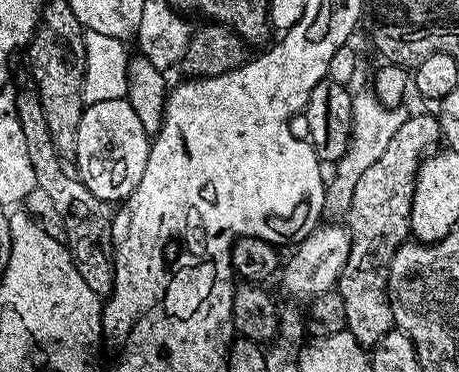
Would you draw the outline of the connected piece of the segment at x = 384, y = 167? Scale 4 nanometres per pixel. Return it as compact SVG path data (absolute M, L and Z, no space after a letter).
M410 113L399 128L399 132L395 132L391 144L387 144L383 156L379 156L379 160L375 160L375 164L371 164L371 168L363 172L359 184L355 184L355 196L351 196L347 215L349 255L347 264L340 278L337 279L335 289L343 296L343 304L347 308L347 328L351 336L355 336L355 340L359 340L359 344L363 347L372 348L376 342L383 340L383 336L387 336L389 330L394 329L393 309L389 303L389 265L397 247L404 246L411 234L409 228L411 200L415 192L419 168L427 151L436 147L442 138L441 123L436 113L413 115Z

